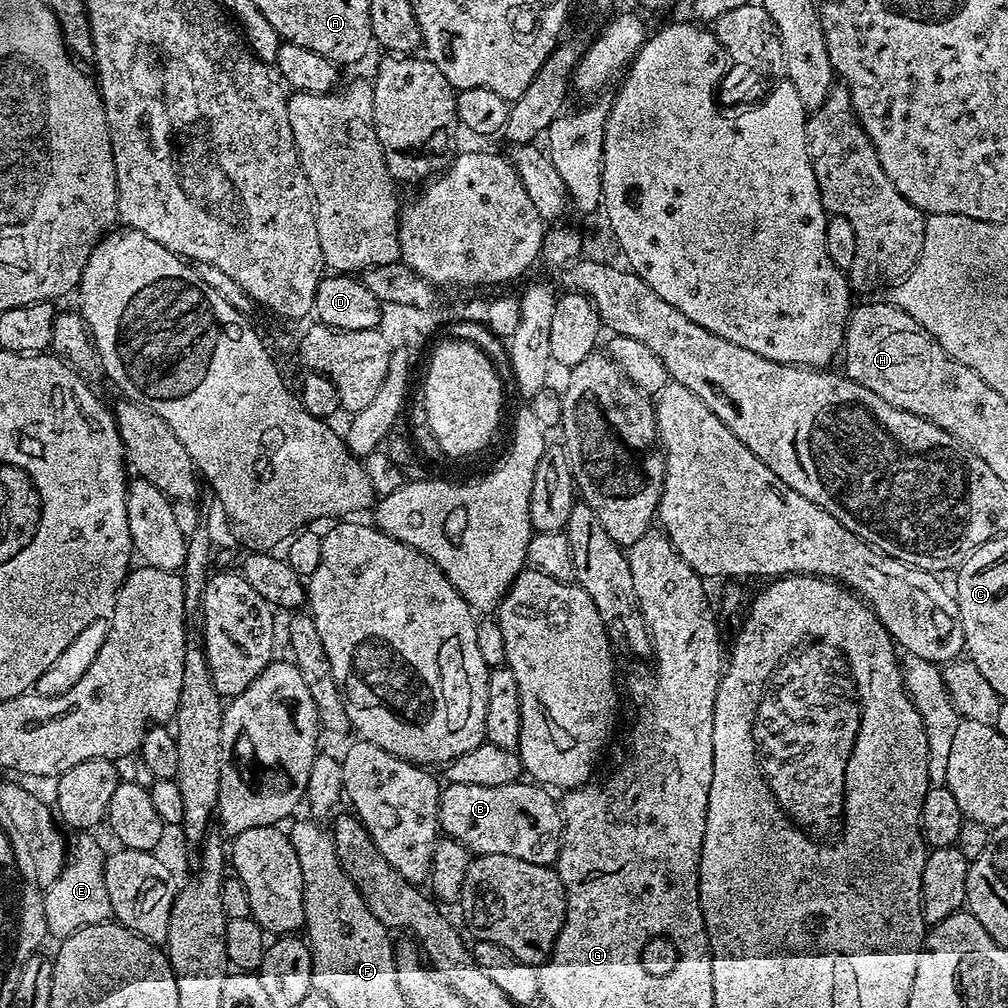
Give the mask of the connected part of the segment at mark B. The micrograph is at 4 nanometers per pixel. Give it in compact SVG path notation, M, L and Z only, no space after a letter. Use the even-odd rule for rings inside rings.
M517 782L506 786L462 786L445 783L438 806L440 832L445 837L458 841L469 853L478 856L511 854L514 858L522 858L522 862L555 865L556 856L560 853L560 832L564 829L557 801L552 801L553 793L547 787L535 782L524 783Z

